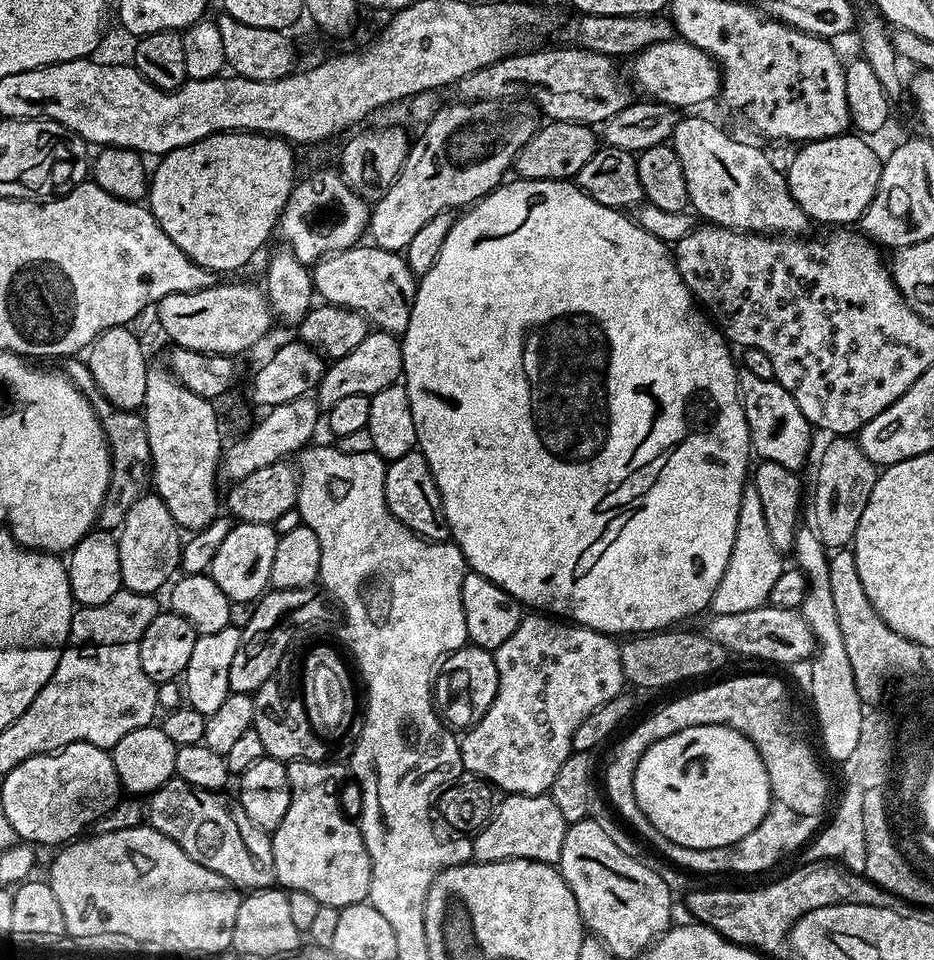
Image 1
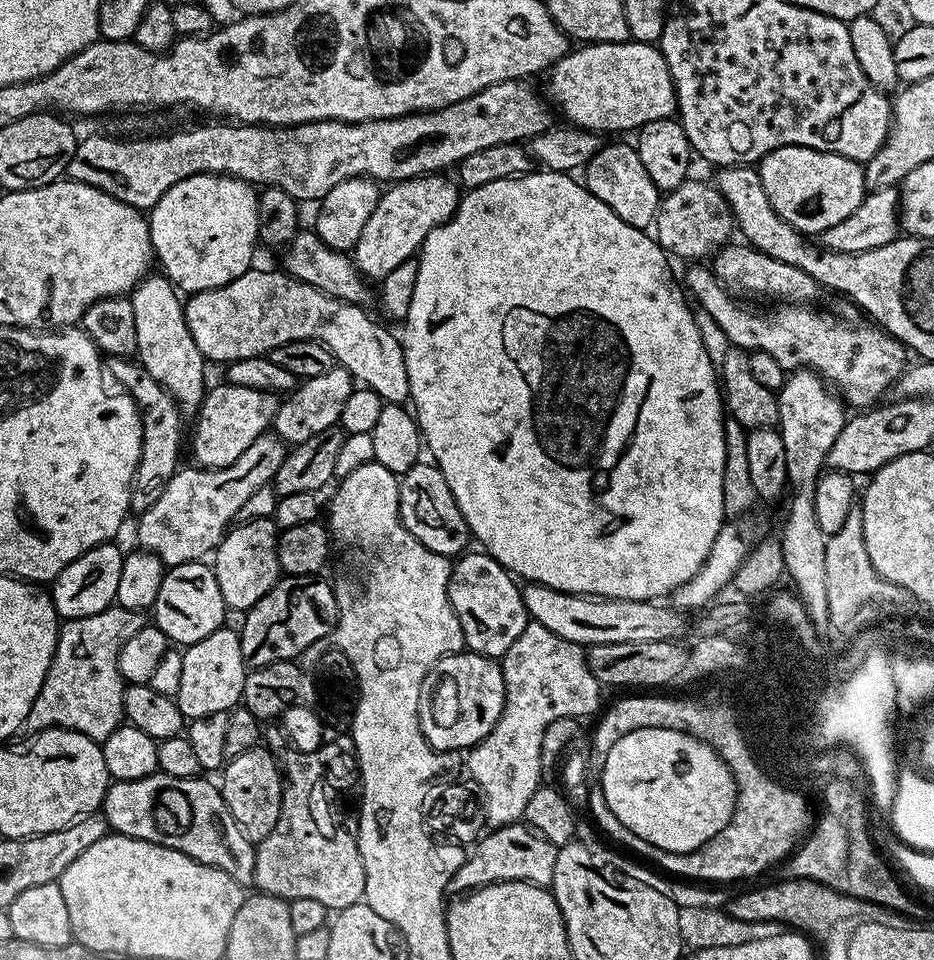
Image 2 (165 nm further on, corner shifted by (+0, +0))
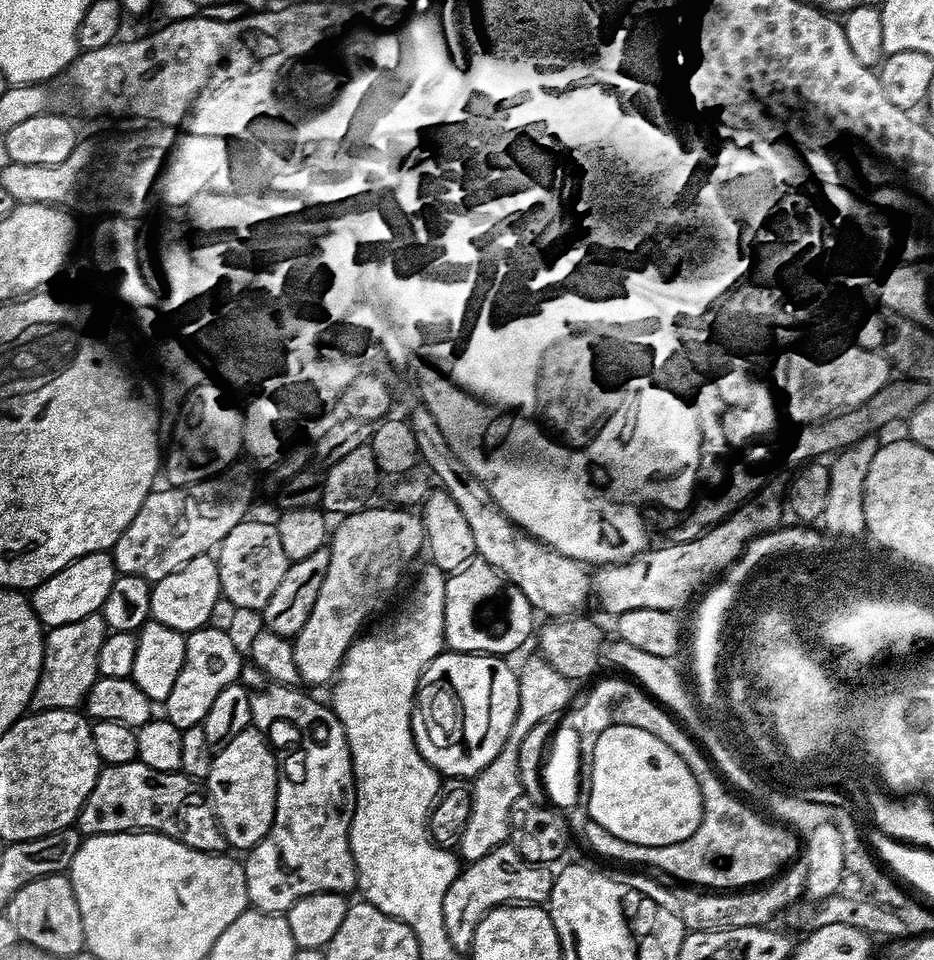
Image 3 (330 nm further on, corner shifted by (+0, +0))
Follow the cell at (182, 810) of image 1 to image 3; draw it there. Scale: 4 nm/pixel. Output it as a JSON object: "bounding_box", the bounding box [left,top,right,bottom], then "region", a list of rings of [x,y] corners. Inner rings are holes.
{"bounding_box":[78,759,226,854],"region":[[[138,759],[125,764],[109,764],[101,767],[94,782],[94,790],[90,790],[80,811],[78,828],[85,837],[111,832],[160,832],[163,836],[174,838],[194,850],[220,854],[226,848],[226,841],[207,791],[181,771],[150,770],[150,766],[146,766]]]}

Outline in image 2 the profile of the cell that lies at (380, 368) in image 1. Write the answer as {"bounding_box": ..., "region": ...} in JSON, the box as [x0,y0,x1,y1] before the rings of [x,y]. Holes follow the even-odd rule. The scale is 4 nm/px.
{"bounding_box":[272,366,353,446],"region":[[[339,366],[326,370],[326,374],[300,380],[276,405],[276,416],[272,420],[275,435],[279,436],[285,445],[295,446],[306,442],[314,434],[322,434],[322,430],[337,427],[342,406],[346,406],[346,398],[350,398],[353,387],[352,375]]]}

